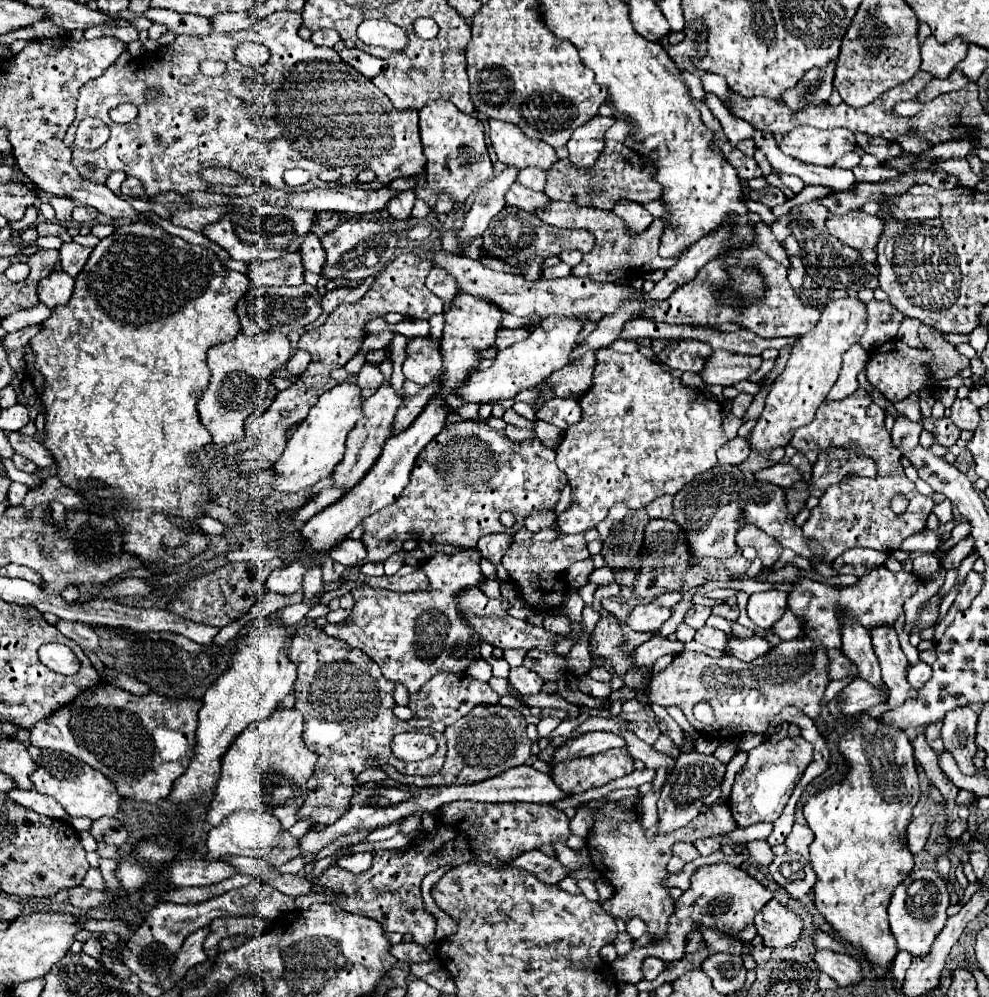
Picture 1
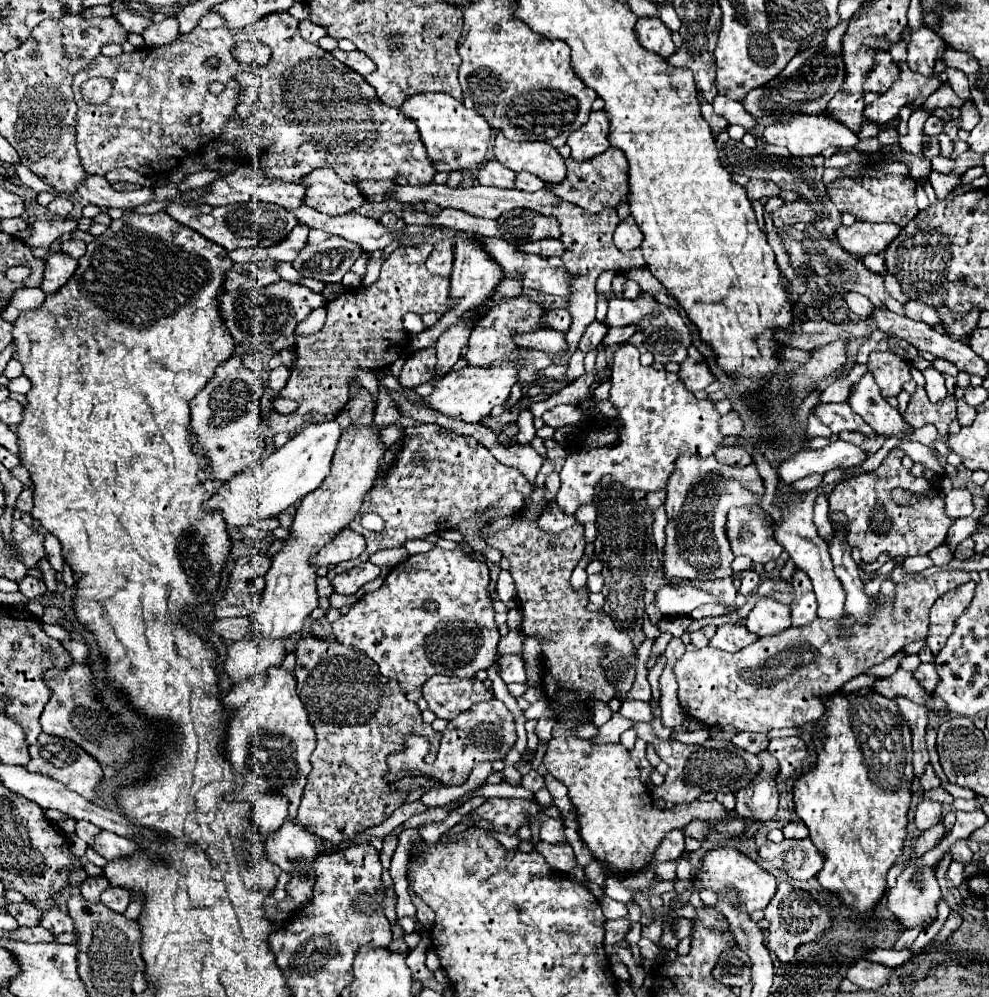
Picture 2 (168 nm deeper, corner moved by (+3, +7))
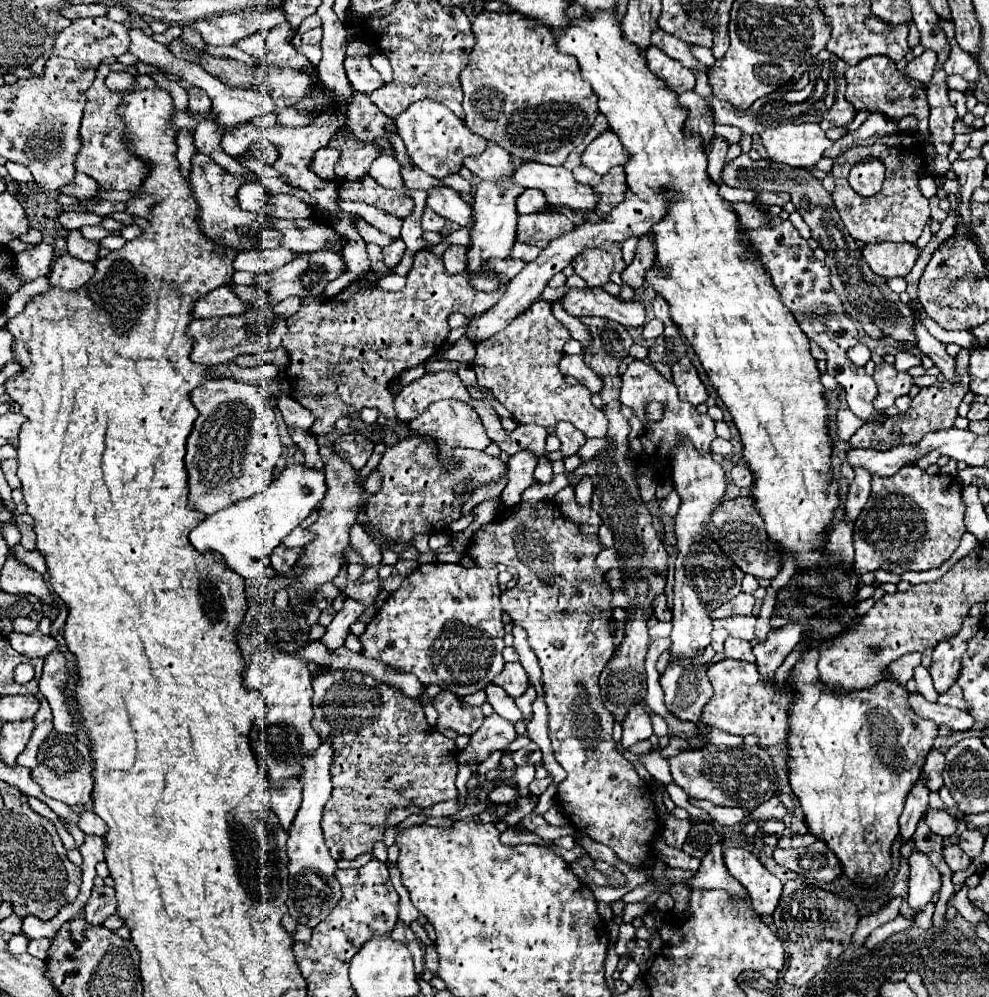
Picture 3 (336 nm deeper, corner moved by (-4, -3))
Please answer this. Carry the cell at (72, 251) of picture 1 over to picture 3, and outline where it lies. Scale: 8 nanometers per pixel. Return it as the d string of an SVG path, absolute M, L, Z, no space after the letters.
M70 231L66 237L66 245L68 245L68 253L76 255L78 259L96 263L98 261L98 251L100 251L100 243L88 241L80 231Z

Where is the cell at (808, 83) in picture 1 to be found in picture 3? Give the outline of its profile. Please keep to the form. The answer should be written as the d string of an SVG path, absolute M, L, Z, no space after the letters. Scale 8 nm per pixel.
M822 51L814 57L810 57L806 63L802 63L794 77L778 91L758 99L750 109L740 111L730 103L724 103L716 97L706 99L706 103L710 105L710 111L714 113L714 123L724 123L724 125L734 125L738 129L742 129L742 133L746 135L758 135L768 127L778 127L782 123L822 123L822 121L832 121L836 125L848 125L854 119L854 109L852 105L846 101L844 93L846 93L846 79L844 79L844 71L846 71L846 63L836 57L834 53Z

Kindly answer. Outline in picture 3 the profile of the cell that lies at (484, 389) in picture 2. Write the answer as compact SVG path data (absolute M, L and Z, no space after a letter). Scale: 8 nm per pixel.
M436 401L434 405L430 405L420 417L416 417L414 421L408 423L408 433L410 435L424 435L436 441L438 445L438 459L442 463L442 469L456 469L458 463L452 459L452 451L456 447L470 447L470 449L478 449L484 451L490 445L490 439L486 437L486 431L482 429L482 421L476 415L476 411L468 405L468 403L460 403L460 401Z

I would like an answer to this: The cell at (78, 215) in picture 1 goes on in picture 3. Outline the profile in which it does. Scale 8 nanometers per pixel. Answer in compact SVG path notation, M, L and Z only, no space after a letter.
M40 243L38 247L14 255L14 269L18 269L18 275L22 281L30 283L38 277L48 277L50 275L50 263L52 263L52 245Z

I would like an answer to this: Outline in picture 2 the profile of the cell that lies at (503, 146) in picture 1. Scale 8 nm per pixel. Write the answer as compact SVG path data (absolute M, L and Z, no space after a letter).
M499 131L495 137L493 153L497 161L513 171L529 171L547 183L559 183L565 179L565 163L555 147L539 141L511 141Z

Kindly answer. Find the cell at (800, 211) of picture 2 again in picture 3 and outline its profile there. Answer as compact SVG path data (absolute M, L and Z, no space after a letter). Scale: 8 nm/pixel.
M734 203L734 211L738 213L738 221L748 229L756 229L768 223L768 217L750 203Z

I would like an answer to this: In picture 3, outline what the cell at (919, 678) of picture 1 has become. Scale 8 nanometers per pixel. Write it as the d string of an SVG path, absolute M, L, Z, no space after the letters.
M954 685L954 689L950 689L948 693L942 693L942 695L938 697L938 701L944 703L944 705L948 705L948 707L958 707L958 709L962 709L962 711L968 711L968 709L970 709L970 705L964 701L962 691L960 691L958 685Z

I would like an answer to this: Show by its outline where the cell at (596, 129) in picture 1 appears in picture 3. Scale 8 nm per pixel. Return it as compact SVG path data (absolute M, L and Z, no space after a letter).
M606 131L596 137L582 153L582 165L594 169L600 175L608 173L616 165L626 165L626 151L622 149L616 133Z

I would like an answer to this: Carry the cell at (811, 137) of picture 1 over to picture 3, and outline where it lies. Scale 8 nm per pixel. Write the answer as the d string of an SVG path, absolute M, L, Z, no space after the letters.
M786 123L776 129L766 129L760 141L772 161L790 167L814 167L832 145L818 123Z

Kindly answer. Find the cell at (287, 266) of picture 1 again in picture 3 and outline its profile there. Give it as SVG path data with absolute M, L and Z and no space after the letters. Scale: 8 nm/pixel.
M218 287L210 291L206 297L198 299L192 309L192 319L206 319L206 317L226 317L226 315L240 315L244 313L246 305L238 295L228 287Z

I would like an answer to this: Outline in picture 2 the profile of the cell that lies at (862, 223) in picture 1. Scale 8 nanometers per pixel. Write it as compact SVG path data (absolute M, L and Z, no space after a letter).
M855 221L853 225L841 225L837 231L837 241L855 255L881 253L897 235L901 227L895 223L867 223Z

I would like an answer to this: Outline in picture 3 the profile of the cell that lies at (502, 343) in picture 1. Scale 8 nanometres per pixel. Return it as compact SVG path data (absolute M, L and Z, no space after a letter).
M564 355L560 361L560 371L564 375L576 377L590 393L602 391L602 379L596 377L596 373L584 363L584 355Z

